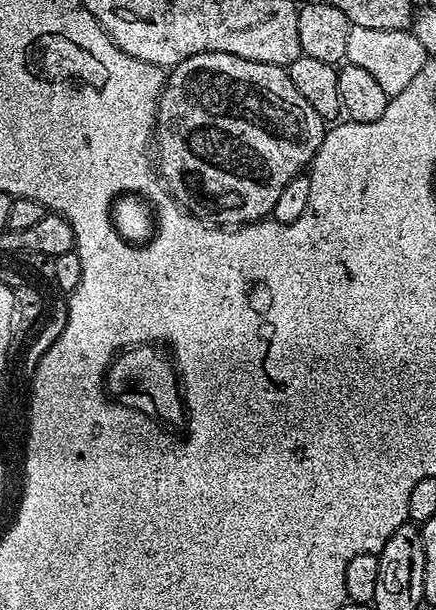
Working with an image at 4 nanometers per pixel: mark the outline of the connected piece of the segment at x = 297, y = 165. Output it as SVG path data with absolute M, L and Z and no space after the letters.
M203 52L202 54L196 54L191 56L187 60L183 60L179 65L172 67L168 71L165 79L165 86L161 89L161 95L157 101L157 125L153 128L152 141L155 143L155 169L159 175L160 181L163 183L164 189L168 192L176 201L178 207L184 208L191 214L196 214L198 218L202 220L208 220L213 224L220 224L226 228L232 228L234 226L246 226L249 222L259 222L268 219L273 213L275 208L275 200L279 200L279 195L282 194L283 188L287 188L287 184L291 182L296 174L302 173L312 163L314 156L319 152L319 148L323 144L325 139L325 132L327 129L326 119L319 116L319 112L315 112L315 108L311 108L311 104L307 104L307 100L303 100L302 94L299 92L299 88L295 88L295 84L291 84L291 76L288 69L283 66L276 66L275 64L267 64L266 62L260 62L259 60L247 60L243 56L231 56L231 52Z

